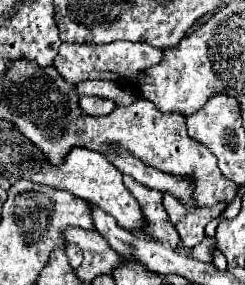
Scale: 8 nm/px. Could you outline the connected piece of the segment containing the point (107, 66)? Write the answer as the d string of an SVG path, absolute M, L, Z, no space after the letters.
M110 42L110 44L62 44L60 52L54 60L56 70L64 76L68 84L78 84L82 80L114 80L126 82L140 70L148 70L150 66L162 62L162 50L146 44L146 42Z

